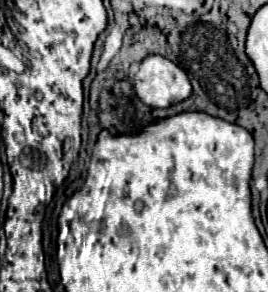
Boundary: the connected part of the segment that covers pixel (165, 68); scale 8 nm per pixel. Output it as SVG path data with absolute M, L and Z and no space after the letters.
M148 55L136 75L132 75L132 89L150 107L168 107L192 95L192 85L184 69L162 55Z

